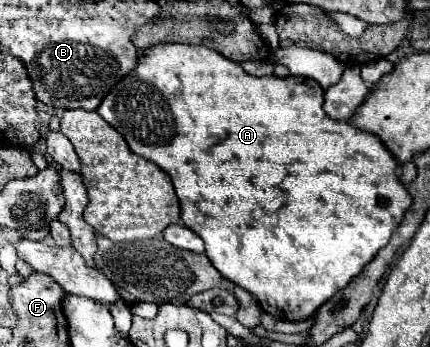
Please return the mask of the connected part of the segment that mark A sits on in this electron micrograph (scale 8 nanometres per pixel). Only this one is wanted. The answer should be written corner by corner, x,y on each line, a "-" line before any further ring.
155,45
141,57
137,69
111,89
111,93
97,107
97,113
125,137
131,151
157,163
163,171
169,173
181,203
183,223
205,241
205,255
211,259
211,263
215,263
223,277
249,291
265,313
283,321
307,321
327,299
347,287
347,283
351,283
351,279
363,271
377,251
387,245
393,229
401,223
405,211
413,205
411,193
397,175
399,163
395,155
387,151
385,143
381,143
377,135
359,131
359,127
351,127
347,121
329,119
323,111
323,99
323,87
309,77
255,77
245,73
239,63
203,45

